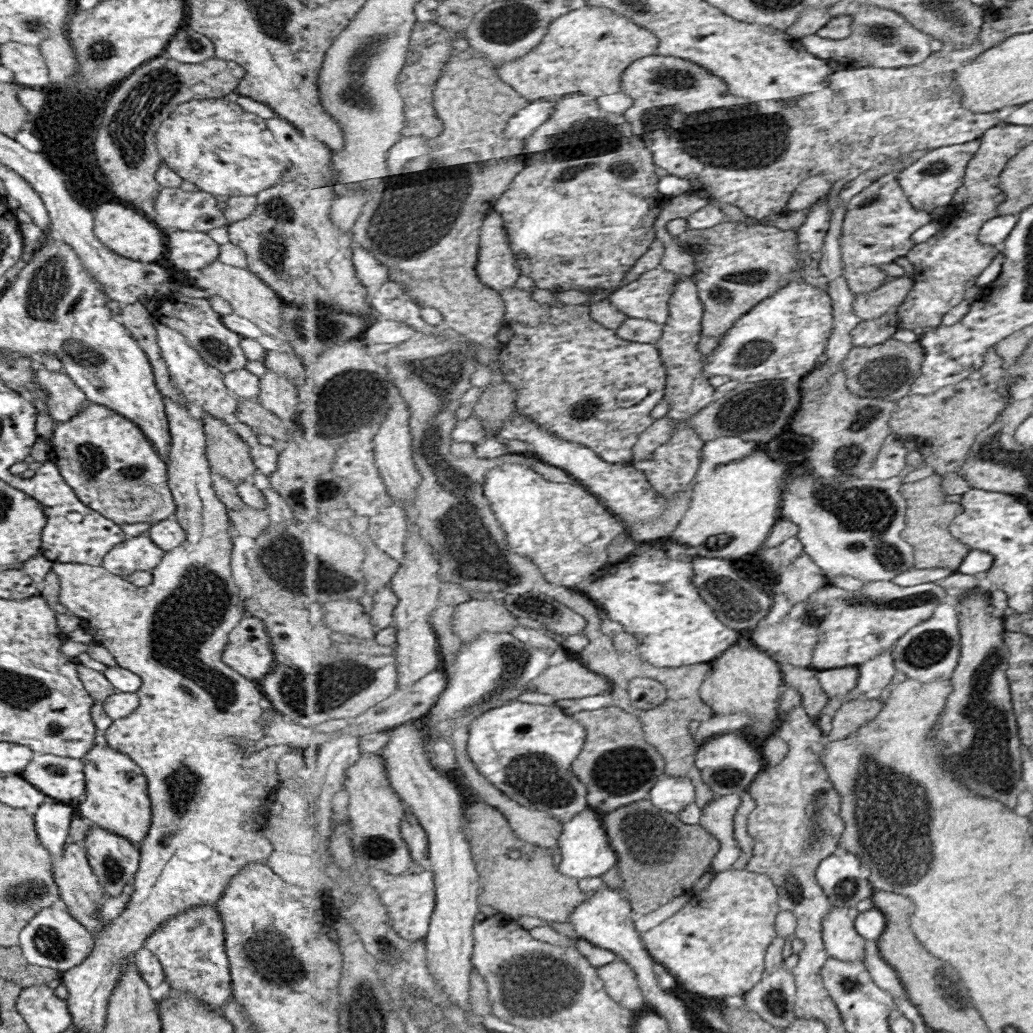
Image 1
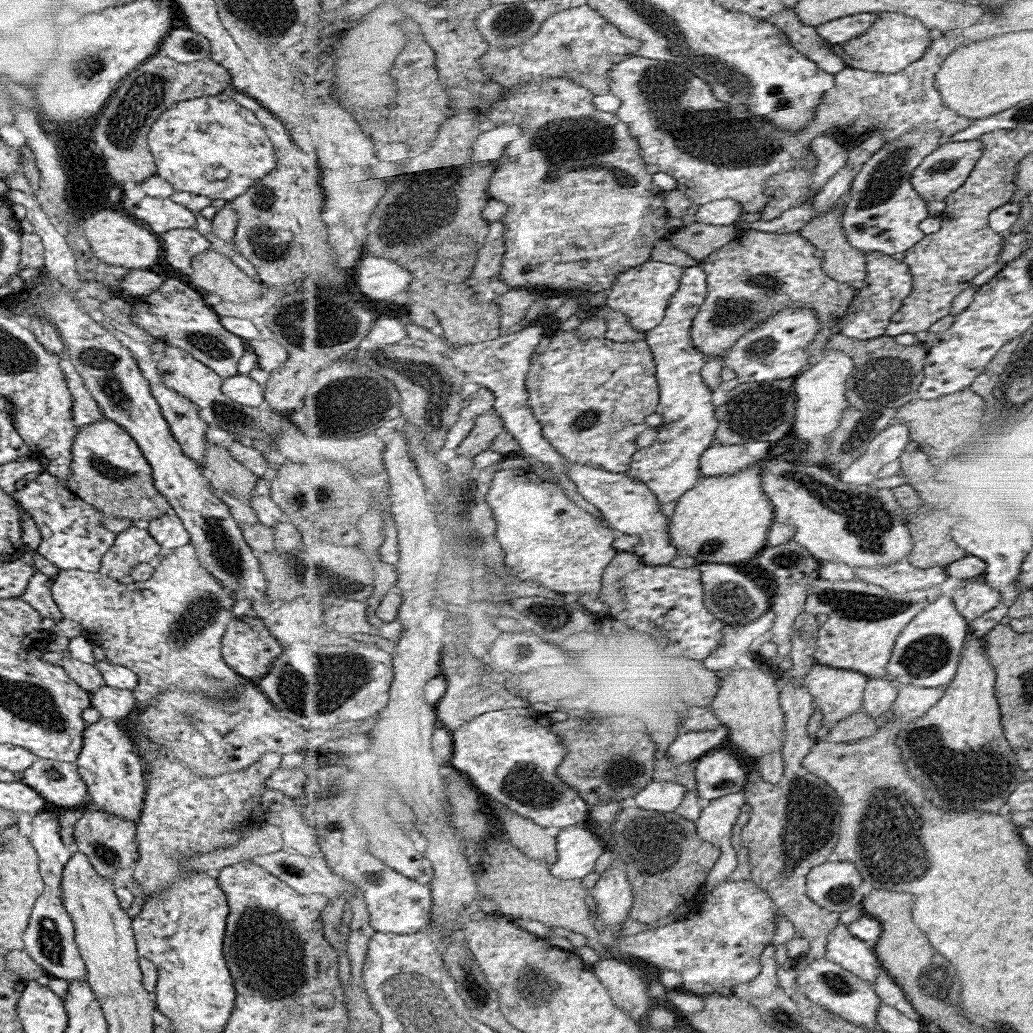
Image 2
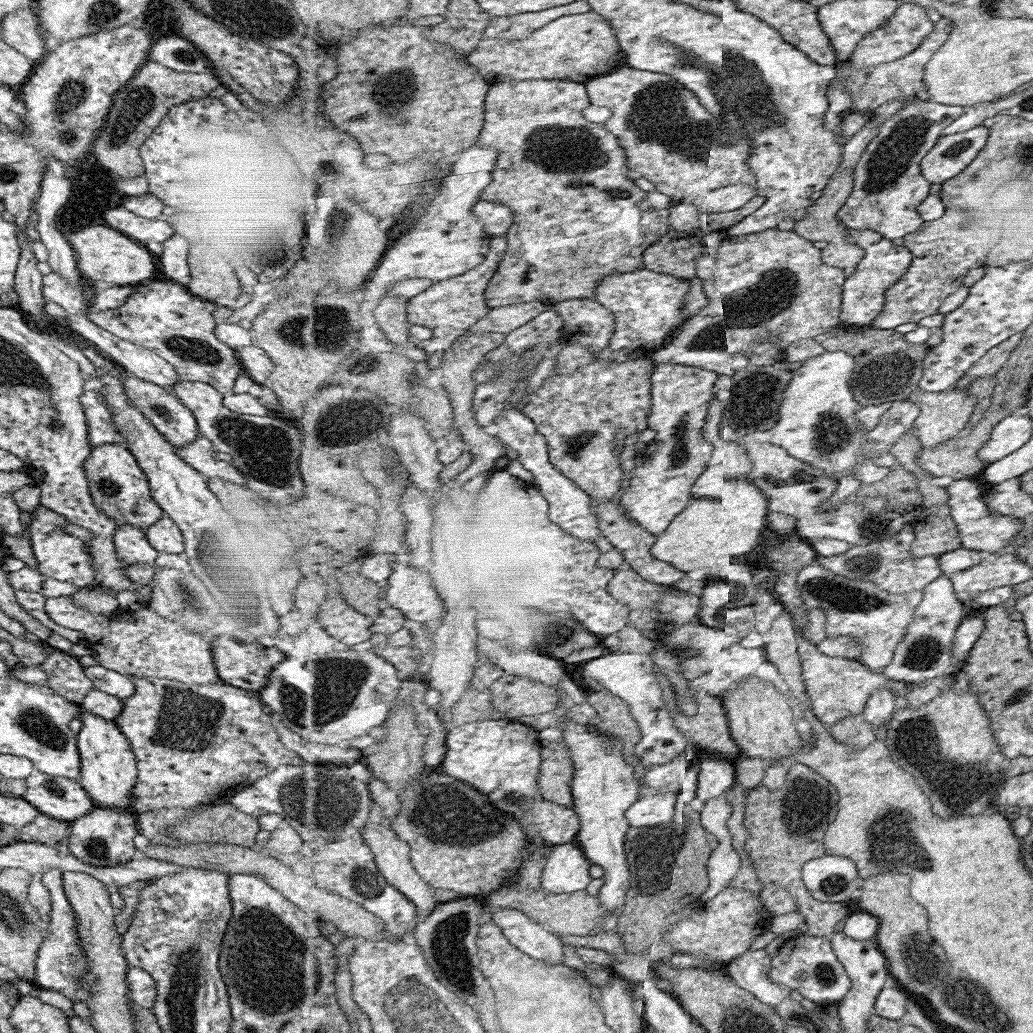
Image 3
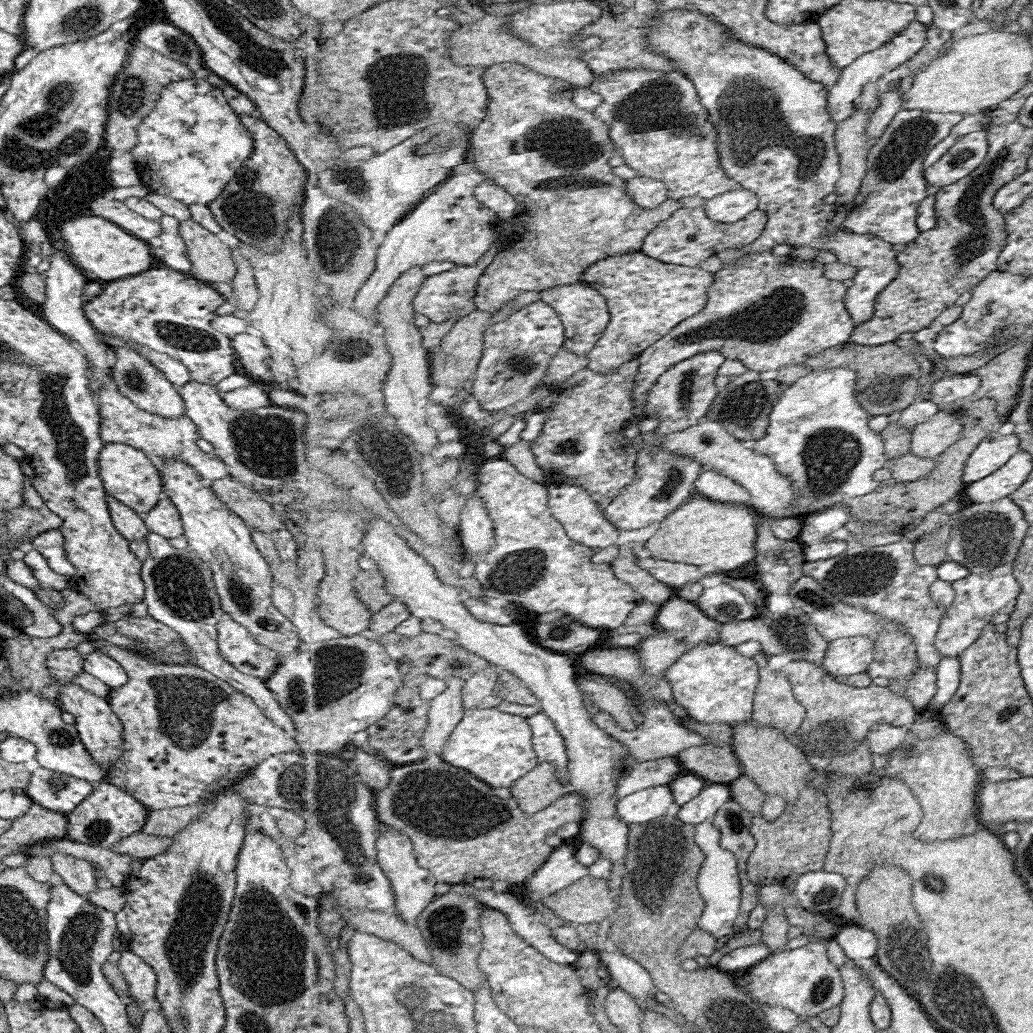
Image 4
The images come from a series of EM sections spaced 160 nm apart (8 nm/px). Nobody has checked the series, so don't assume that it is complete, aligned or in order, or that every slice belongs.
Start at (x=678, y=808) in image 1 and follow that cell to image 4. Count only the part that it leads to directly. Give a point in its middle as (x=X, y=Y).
(x=641, y=808)

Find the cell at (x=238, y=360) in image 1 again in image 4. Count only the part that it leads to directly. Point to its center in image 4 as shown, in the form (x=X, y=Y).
(x=162, y=309)

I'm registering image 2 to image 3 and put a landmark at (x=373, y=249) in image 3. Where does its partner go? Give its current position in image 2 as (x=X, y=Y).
(x=374, y=238)

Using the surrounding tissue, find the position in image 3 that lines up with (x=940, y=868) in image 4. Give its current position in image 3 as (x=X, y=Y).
(x=941, y=857)

